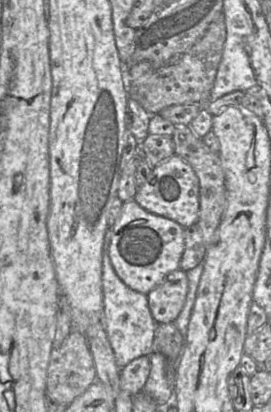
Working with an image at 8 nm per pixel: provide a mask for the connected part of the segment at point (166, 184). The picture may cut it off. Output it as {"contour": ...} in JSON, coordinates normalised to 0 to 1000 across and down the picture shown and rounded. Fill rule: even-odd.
{"contour":[[[642,374],[565,405],[557,437],[509,451],[491,483],[546,515],[631,532],[690,553],[720,546],[734,529],[734,432],[675,383]]]}

